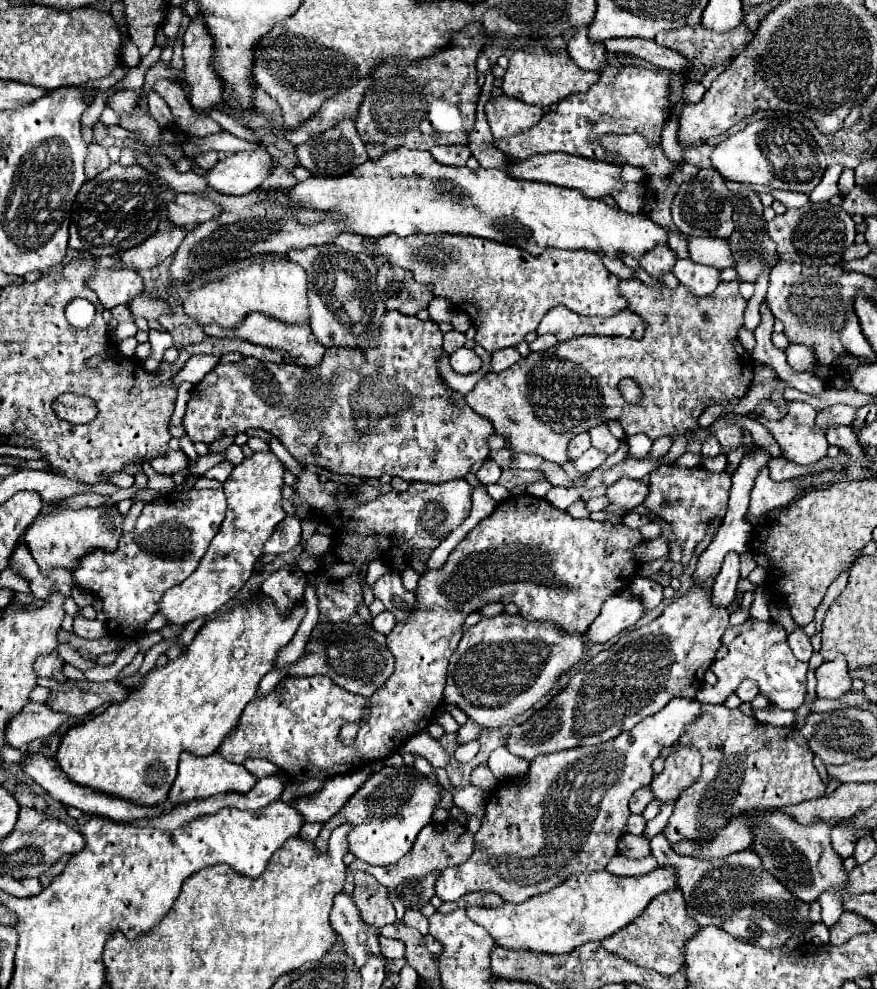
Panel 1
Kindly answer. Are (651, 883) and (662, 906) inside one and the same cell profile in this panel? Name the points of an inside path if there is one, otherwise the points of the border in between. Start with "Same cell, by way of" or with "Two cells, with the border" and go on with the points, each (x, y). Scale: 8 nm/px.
Two cells, with the border (628, 925), (642, 916), (647, 905), (650, 905), (650, 902), (656, 896), (660, 896), (664, 892), (670, 892), (672, 888), (678, 886)

